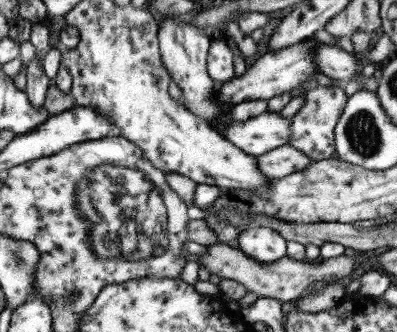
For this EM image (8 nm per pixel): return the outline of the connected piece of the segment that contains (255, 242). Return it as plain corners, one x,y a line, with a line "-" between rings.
250,226
237,239
238,249
256,262
272,264
287,256
287,240
272,227

